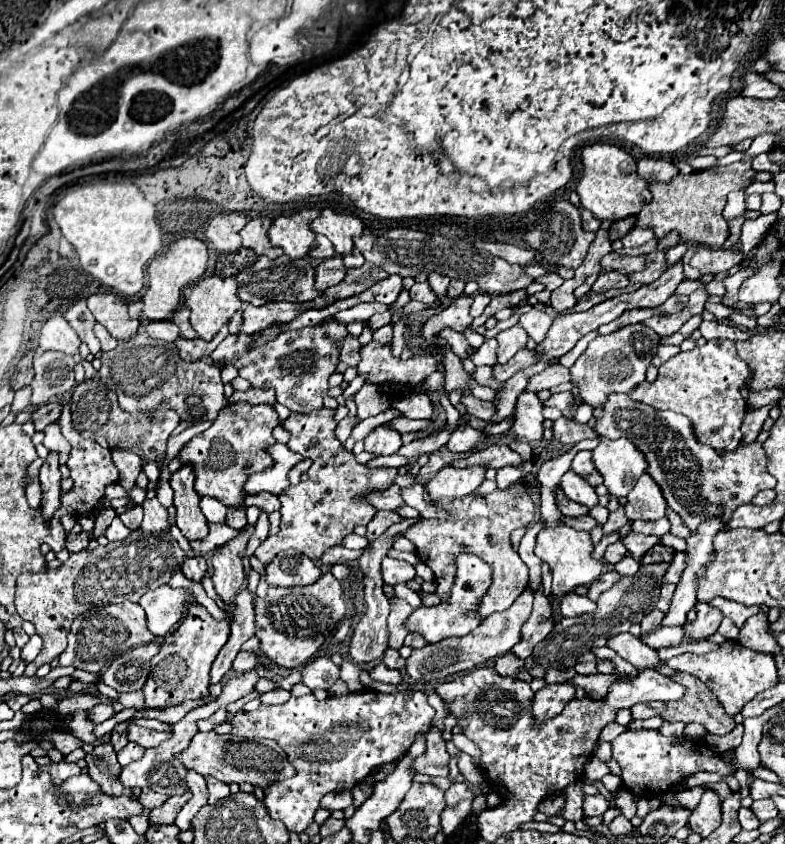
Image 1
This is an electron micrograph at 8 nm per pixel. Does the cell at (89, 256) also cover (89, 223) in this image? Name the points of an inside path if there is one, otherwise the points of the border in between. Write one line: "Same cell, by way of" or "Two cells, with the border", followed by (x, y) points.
Same cell, by way of (91, 240)

